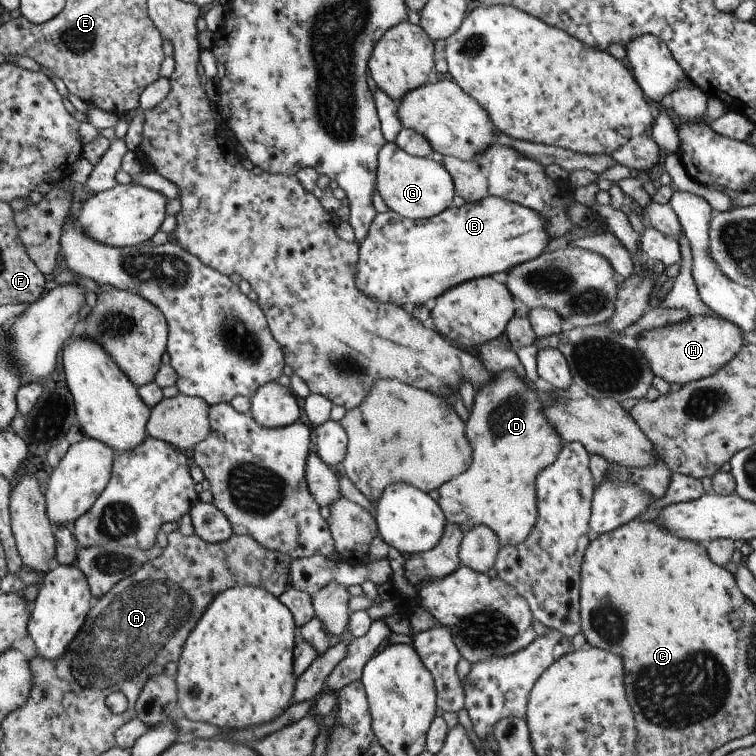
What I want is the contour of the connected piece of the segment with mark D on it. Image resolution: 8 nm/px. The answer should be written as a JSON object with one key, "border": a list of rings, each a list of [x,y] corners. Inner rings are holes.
{"border":[[[502,370],[494,373],[494,378],[476,389],[470,416],[466,421],[466,440],[472,446],[472,464],[470,468],[452,478],[450,482],[438,488],[438,506],[442,508],[448,523],[467,526],[488,526],[502,545],[520,543],[526,540],[537,520],[536,478],[538,474],[552,466],[563,447],[560,434],[552,428],[548,418],[544,416],[544,406],[552,402],[554,393],[551,387],[532,390],[532,382],[526,376],[518,376],[514,370]]]}

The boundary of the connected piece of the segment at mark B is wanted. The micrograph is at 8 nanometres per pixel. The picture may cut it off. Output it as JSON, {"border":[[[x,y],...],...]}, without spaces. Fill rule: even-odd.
{"border":[[[489,195],[461,207],[450,207],[432,218],[412,220],[388,210],[377,214],[370,225],[368,236],[359,244],[360,258],[356,266],[356,288],[366,296],[380,302],[392,302],[398,306],[422,306],[431,303],[449,288],[478,277],[488,277],[498,272],[524,264],[546,253],[552,238],[546,232],[546,220],[534,210],[500,196]]]}

